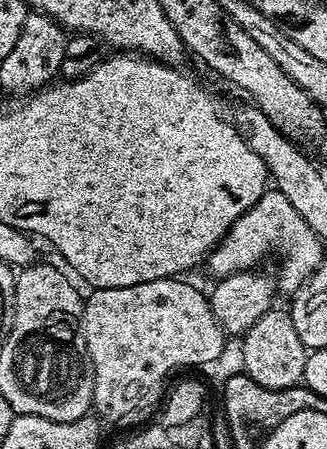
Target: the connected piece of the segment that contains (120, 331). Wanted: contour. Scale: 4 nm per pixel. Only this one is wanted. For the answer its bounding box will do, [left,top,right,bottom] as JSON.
[85,276,227,417]

